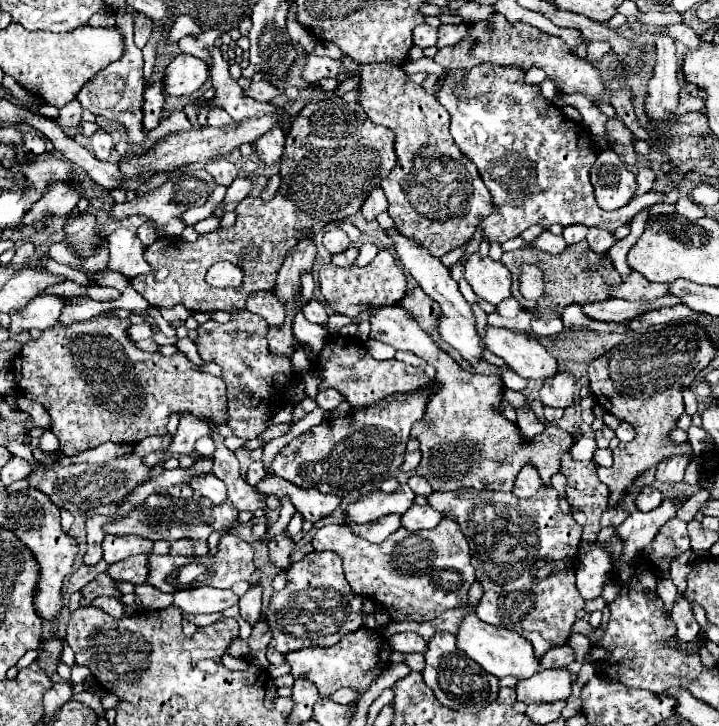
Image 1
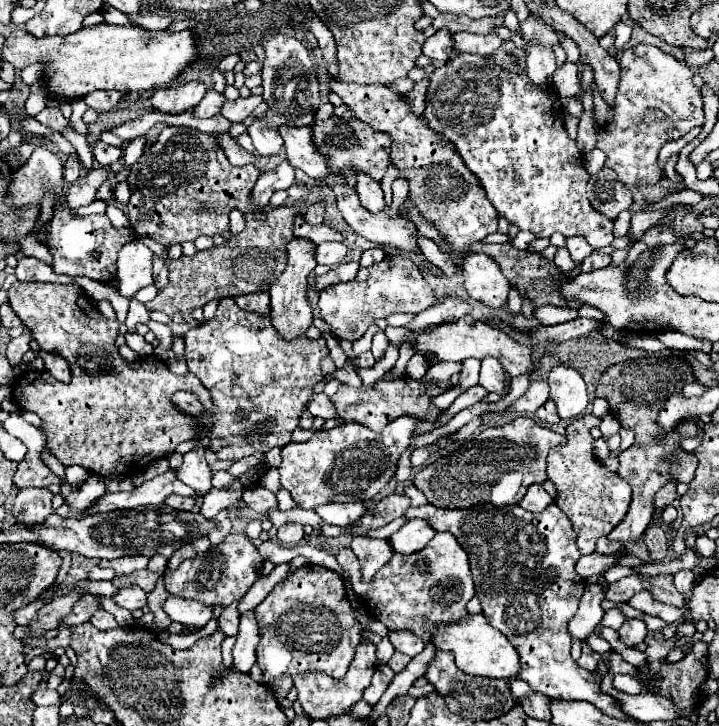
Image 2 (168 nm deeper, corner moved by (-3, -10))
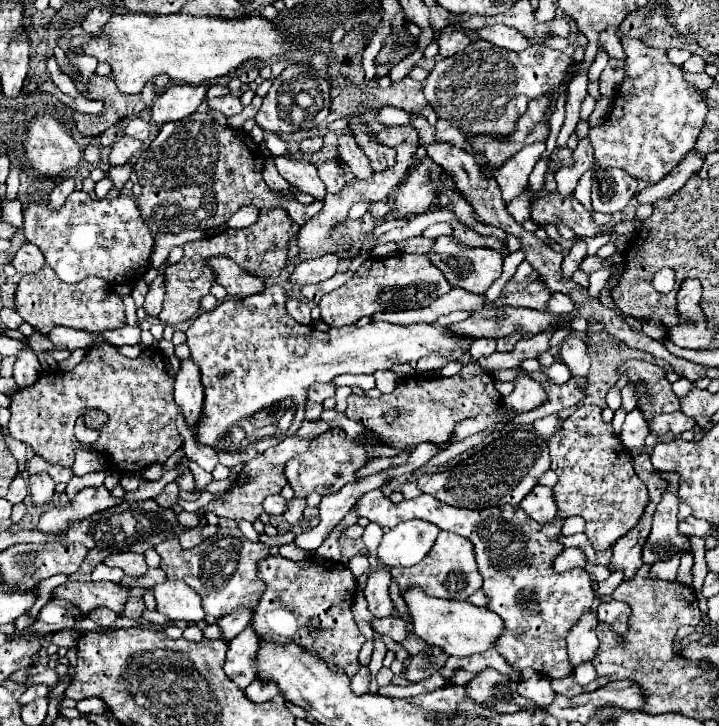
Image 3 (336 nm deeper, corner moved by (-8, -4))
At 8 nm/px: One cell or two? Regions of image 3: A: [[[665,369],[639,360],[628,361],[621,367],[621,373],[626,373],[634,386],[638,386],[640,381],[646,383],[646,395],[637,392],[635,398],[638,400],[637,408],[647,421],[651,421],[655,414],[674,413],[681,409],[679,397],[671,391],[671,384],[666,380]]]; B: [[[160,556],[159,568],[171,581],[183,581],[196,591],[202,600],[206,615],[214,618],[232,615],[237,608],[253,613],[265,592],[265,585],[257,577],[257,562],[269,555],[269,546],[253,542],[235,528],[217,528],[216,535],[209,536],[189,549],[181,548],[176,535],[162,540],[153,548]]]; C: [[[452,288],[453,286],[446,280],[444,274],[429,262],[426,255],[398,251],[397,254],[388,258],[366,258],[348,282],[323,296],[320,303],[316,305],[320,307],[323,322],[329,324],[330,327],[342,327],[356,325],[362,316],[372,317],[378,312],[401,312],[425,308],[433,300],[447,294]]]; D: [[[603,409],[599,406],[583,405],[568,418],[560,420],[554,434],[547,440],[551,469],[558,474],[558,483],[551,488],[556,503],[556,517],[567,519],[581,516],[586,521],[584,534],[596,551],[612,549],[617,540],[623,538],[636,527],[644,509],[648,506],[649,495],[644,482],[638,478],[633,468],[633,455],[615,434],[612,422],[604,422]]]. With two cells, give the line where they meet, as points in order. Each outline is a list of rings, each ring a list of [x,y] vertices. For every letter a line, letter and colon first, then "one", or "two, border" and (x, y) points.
A: one
B: one
C: one
D: one

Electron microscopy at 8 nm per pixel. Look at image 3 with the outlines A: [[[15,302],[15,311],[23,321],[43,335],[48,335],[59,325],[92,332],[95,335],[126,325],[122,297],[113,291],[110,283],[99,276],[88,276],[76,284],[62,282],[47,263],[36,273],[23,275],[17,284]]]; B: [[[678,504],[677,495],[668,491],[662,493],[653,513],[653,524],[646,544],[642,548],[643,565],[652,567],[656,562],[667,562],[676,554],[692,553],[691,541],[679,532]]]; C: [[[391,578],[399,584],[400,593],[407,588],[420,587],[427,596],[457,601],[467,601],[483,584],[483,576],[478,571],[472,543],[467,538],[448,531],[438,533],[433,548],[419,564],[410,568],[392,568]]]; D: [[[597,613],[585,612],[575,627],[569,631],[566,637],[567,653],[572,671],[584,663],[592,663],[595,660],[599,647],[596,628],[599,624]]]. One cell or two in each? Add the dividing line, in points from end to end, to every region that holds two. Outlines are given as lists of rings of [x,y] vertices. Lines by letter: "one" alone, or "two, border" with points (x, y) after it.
A: one
B: one
C: one
D: one

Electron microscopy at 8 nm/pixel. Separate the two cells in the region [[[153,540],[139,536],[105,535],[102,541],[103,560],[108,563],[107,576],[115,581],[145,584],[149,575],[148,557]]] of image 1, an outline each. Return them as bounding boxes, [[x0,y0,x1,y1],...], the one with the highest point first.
[[102,535,153,565],[107,554,149,584]]

